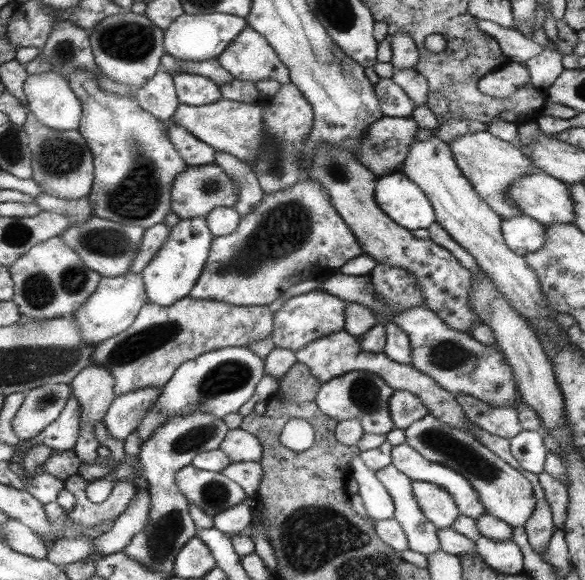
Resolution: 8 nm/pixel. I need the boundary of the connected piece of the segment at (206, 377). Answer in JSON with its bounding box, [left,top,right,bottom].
[134,347,265,443]

